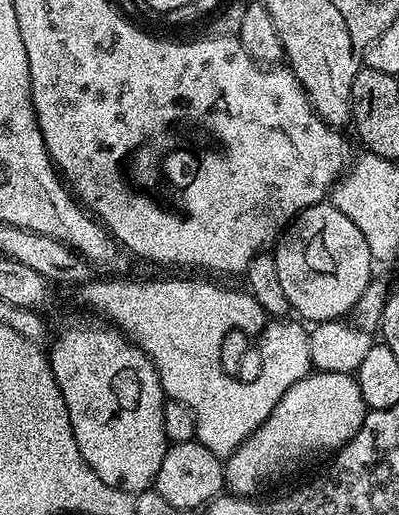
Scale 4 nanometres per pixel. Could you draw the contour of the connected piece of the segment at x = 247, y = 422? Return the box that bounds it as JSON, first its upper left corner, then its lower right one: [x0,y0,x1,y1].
[194,319,311,457]

